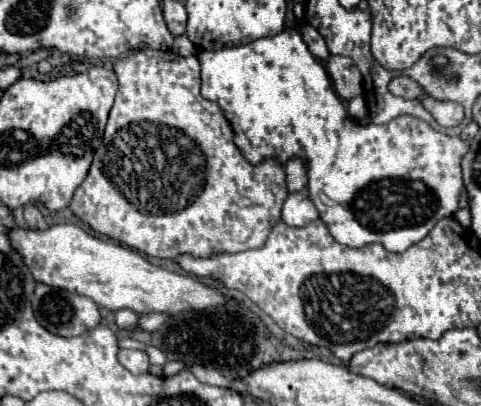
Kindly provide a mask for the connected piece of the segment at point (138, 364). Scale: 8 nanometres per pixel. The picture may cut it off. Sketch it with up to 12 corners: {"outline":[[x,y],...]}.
{"outline":[[120,349],[118,361],[134,375],[148,373],[144,351]]}

